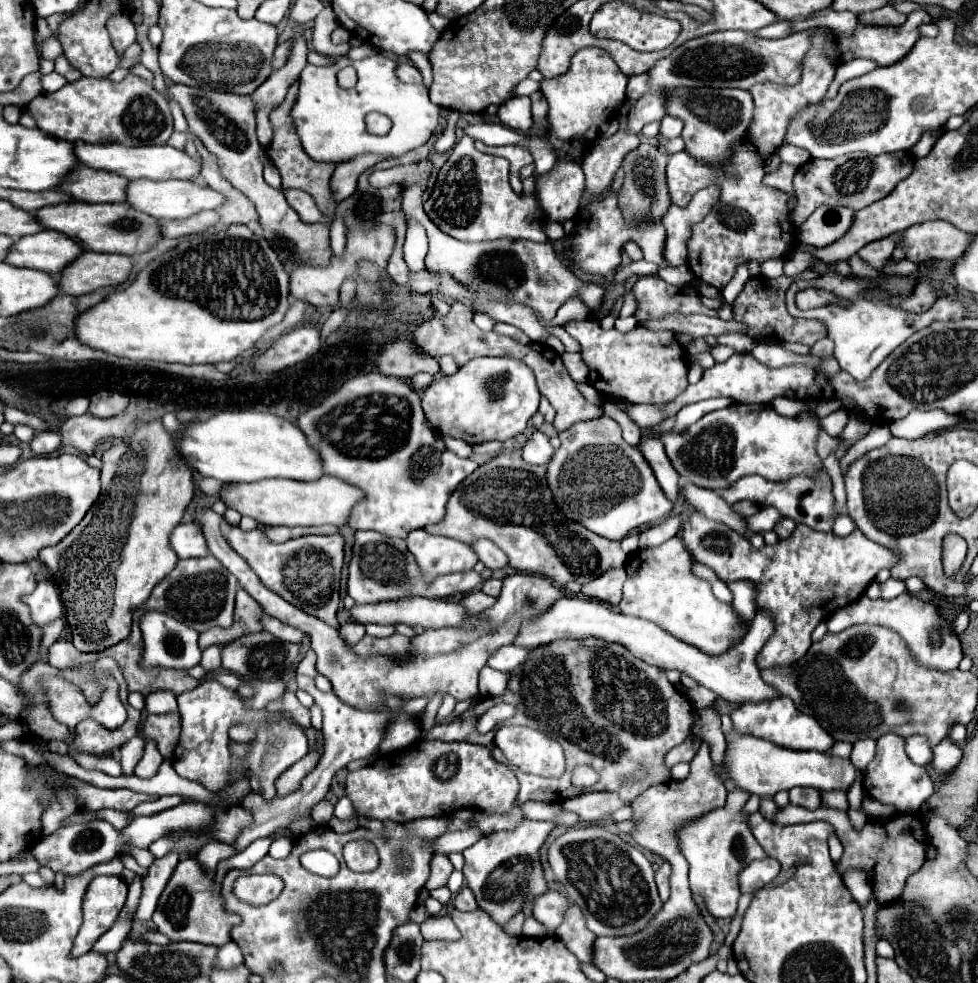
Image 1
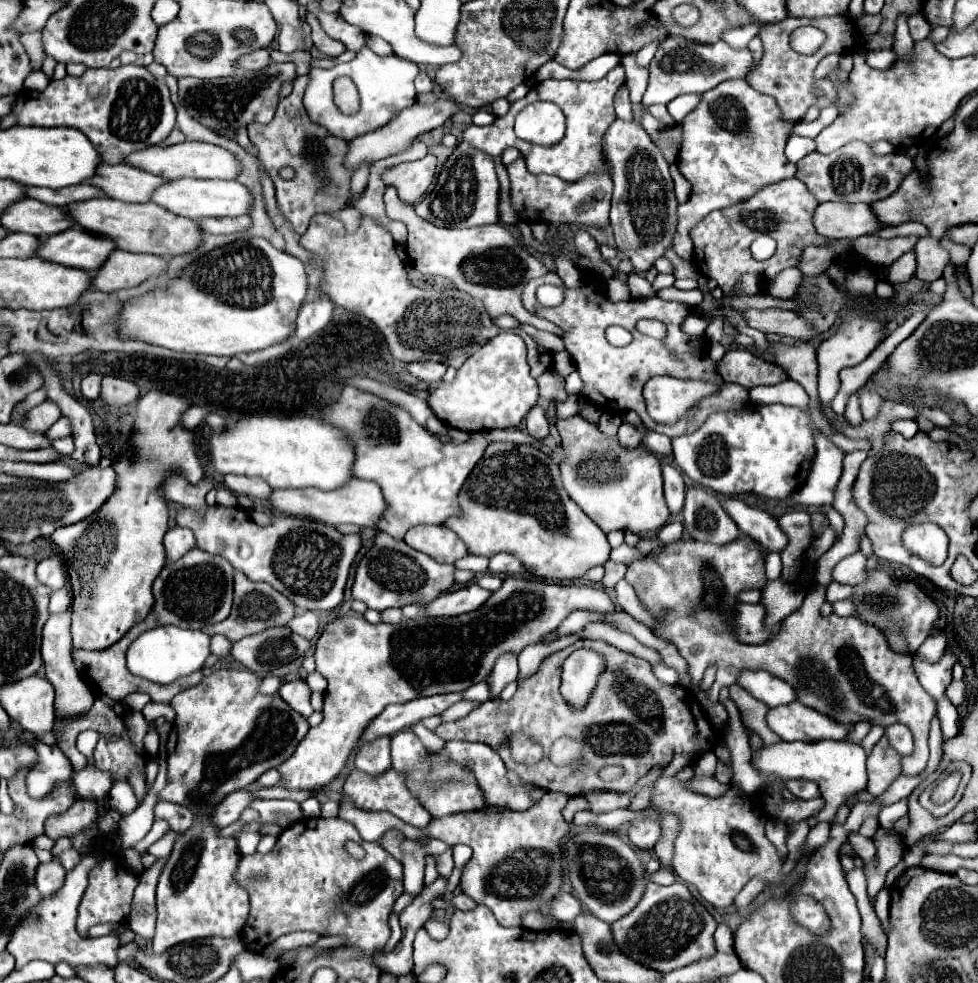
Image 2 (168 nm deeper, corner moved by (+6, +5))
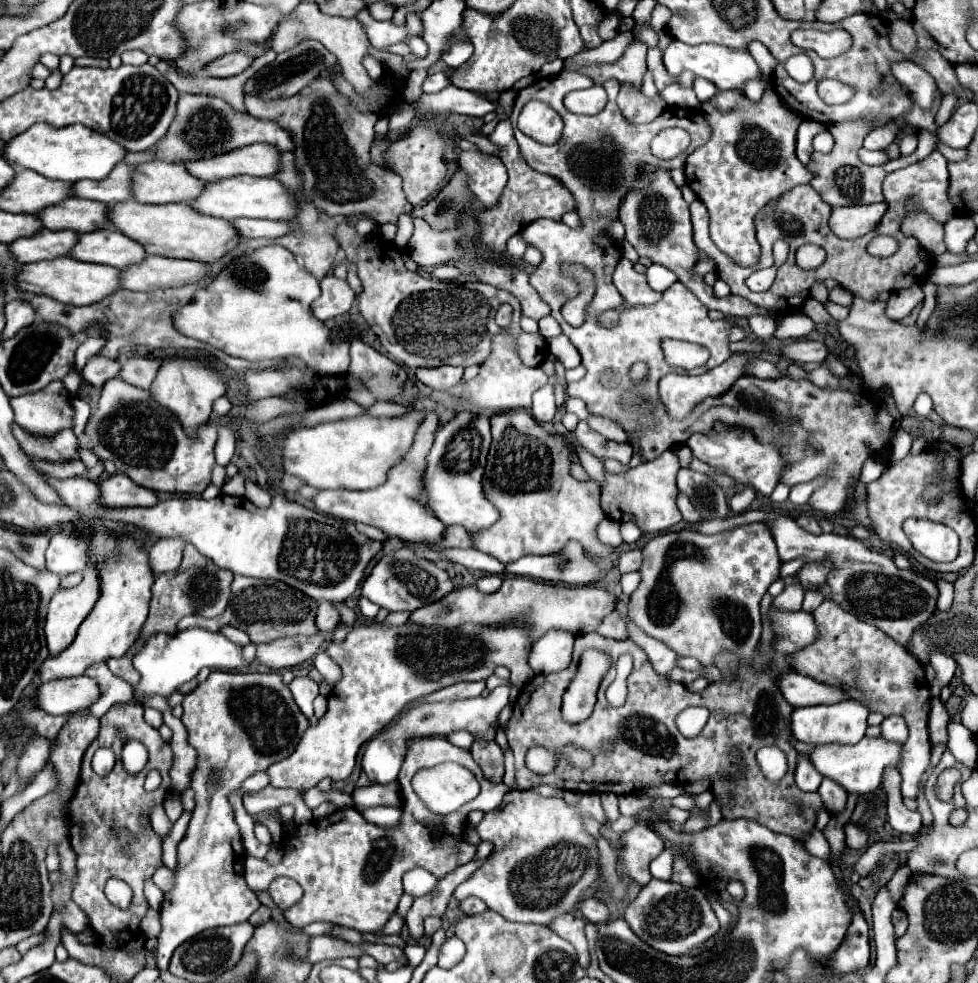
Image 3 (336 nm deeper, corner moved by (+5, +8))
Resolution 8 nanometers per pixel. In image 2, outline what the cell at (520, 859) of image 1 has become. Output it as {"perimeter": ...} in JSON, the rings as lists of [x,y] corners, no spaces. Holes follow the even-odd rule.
{"perimeter":[[[544,793],[544,797],[526,811],[486,807],[480,811],[432,819],[424,829],[414,829],[412,825],[402,823],[398,817],[392,817],[392,813],[364,813],[350,805],[340,805],[338,817],[352,823],[366,841],[380,841],[382,833],[388,829],[400,829],[410,839],[430,837],[472,847],[474,853],[462,869],[460,889],[476,903],[490,907],[500,925],[518,927],[520,915],[524,911],[536,911],[544,907],[562,885],[560,839],[568,831],[568,823],[562,817],[566,799],[568,797],[564,793]]]}

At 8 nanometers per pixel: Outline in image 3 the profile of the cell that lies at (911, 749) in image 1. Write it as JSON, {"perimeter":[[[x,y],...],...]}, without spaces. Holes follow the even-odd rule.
{"perimeter":[[[887,716],[883,722],[881,722],[881,736],[883,738],[889,738],[891,742],[901,742],[905,744],[907,740],[907,724],[901,716]]]}

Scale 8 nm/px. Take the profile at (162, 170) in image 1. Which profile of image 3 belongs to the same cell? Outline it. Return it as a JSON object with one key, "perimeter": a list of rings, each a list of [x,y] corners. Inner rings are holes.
{"perimeter":[[[251,144],[217,158],[207,158],[205,162],[187,162],[185,166],[205,182],[217,182],[239,174],[273,176],[281,170],[281,152],[271,144]]]}

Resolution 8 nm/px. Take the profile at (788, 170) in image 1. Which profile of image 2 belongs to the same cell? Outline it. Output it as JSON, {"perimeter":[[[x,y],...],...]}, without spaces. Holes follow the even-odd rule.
{"perimeter":[[[744,79],[724,81],[702,93],[700,103],[678,123],[682,129],[678,169],[692,185],[690,199],[678,205],[678,225],[672,241],[678,257],[692,260],[693,242],[689,233],[710,211],[746,201],[762,185],[794,177],[796,165],[784,155],[792,125],[782,121],[772,97],[750,89]]]}

